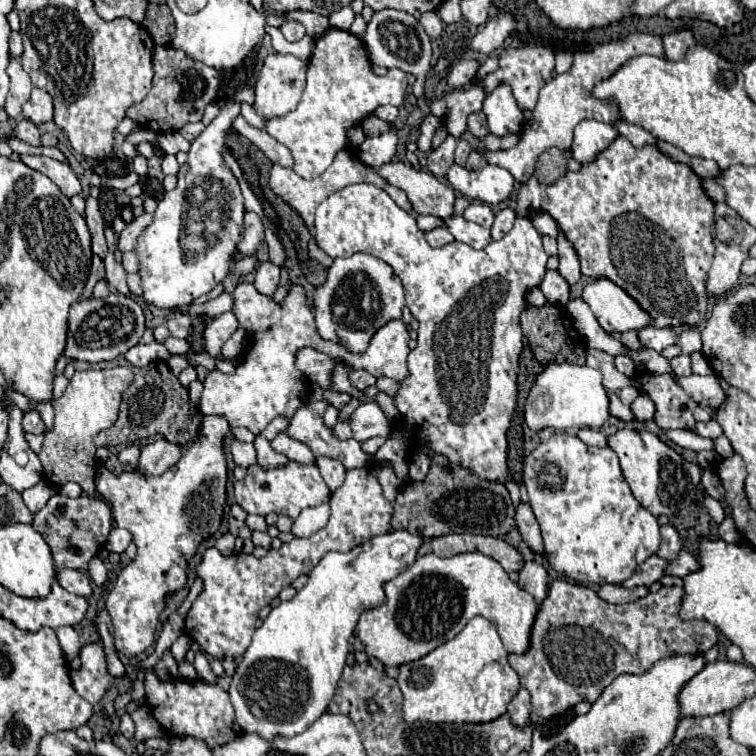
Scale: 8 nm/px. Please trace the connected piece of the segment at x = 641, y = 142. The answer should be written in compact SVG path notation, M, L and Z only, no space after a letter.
M618 121L616 129L620 131L620 135L624 135L626 139L630 139L634 143L634 147L656 145L656 139L646 129L642 129L640 125L634 125L634 123L628 123L628 121Z

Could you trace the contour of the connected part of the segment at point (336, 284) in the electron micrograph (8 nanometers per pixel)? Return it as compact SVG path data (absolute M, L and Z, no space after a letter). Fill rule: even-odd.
M366 253L334 259L326 281L314 293L314 317L322 339L346 347L350 353L364 353L374 333L394 319L402 319L404 287L394 279L390 265Z

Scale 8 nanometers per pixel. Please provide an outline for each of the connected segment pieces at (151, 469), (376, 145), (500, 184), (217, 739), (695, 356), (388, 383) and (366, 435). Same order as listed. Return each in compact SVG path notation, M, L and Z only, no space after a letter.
M158 437L154 443L142 447L142 455L138 461L138 473L142 475L162 475L182 457L182 449L176 443Z
M390 125L390 131L378 137L368 137L358 147L358 159L370 167L386 165L396 153L396 127Z
M454 163L446 171L446 179L454 191L472 199L480 199L488 205L502 203L514 189L514 177L498 165L486 165L484 169L468 171L466 167Z
M154 671L146 673L146 699L156 721L164 727L168 735L176 737L196 737L208 747L218 747L232 741L242 729L236 725L234 707L224 689L208 685L204 681L160 681Z
M692 353L690 357L692 357L692 371L696 375L712 375L714 373L714 369L710 367L708 359L702 353Z
M381 377L381 380L378 379L376 381L376 385L380 391L384 391L384 393L390 395L390 397L394 397L396 391L398 391L398 381L390 378Z
M358 407L350 419L354 439L360 443L370 439L370 437L388 437L392 433L392 423L386 419L382 409L372 409L372 407Z

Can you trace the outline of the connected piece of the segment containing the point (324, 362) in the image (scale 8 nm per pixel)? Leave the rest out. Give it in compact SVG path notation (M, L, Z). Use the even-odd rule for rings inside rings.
M304 347L296 351L296 369L302 371L302 375L306 375L312 383L318 383L322 389L330 389L330 379L332 379L332 369L334 369L334 359Z

